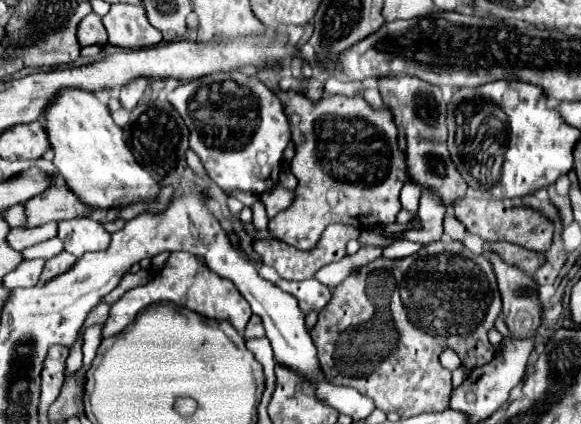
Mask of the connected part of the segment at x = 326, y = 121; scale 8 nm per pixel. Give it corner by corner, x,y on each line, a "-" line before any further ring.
262,67
256,69
256,77
266,83
272,93
282,101
284,113
288,115
288,121
294,131
294,147
296,155
292,159
292,173
298,179
296,187
296,201
286,211
278,213
274,219
270,219
268,229
270,233
296,247
296,249
312,249
326,225
330,223
346,223
352,227
374,227
374,225
392,225
396,223
396,215
400,211
400,189
406,181
406,159
404,153
396,145
396,125
392,119
392,113
388,109
374,111
362,97
344,97
344,95
332,95
320,99
320,103
312,103
310,99
296,95
292,91
282,91
278,87
276,75
280,73
280,67

